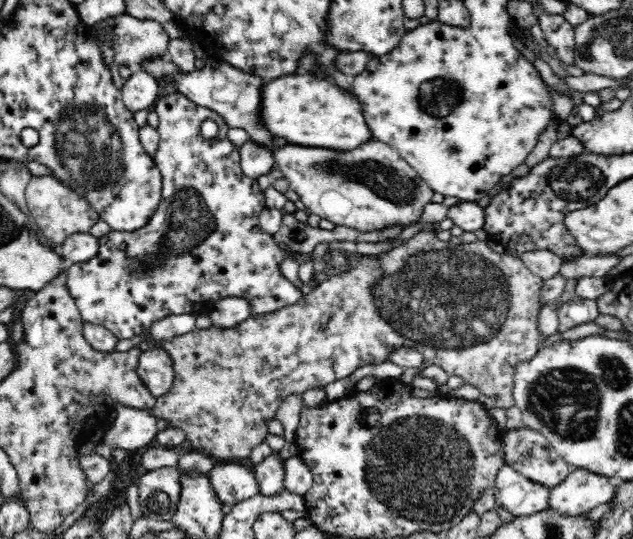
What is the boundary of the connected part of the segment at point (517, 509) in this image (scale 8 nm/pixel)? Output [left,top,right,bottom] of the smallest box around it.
[494,462,550,517]

